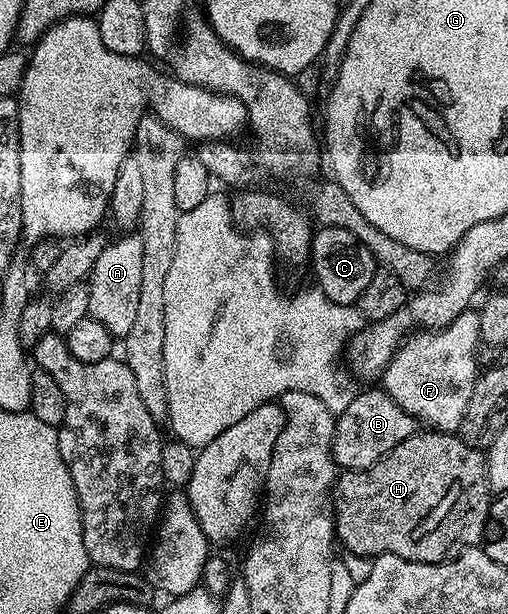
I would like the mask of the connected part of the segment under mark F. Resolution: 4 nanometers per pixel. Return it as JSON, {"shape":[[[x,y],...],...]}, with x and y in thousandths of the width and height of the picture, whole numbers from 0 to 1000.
{"shape":[[[931,505],[904,511],[904,518],[896,518],[870,534],[807,544],[783,560],[781,575],[770,583],[770,590],[748,614],[748,630],[758,634],[764,645],[778,648],[778,655],[791,661],[793,668],[801,668],[815,682],[844,689],[839,692],[858,702],[894,705],[906,699],[911,669],[919,664],[919,656],[927,655],[927,635],[935,635],[935,622],[943,611],[939,567],[943,568],[945,552],[943,513]]]}

